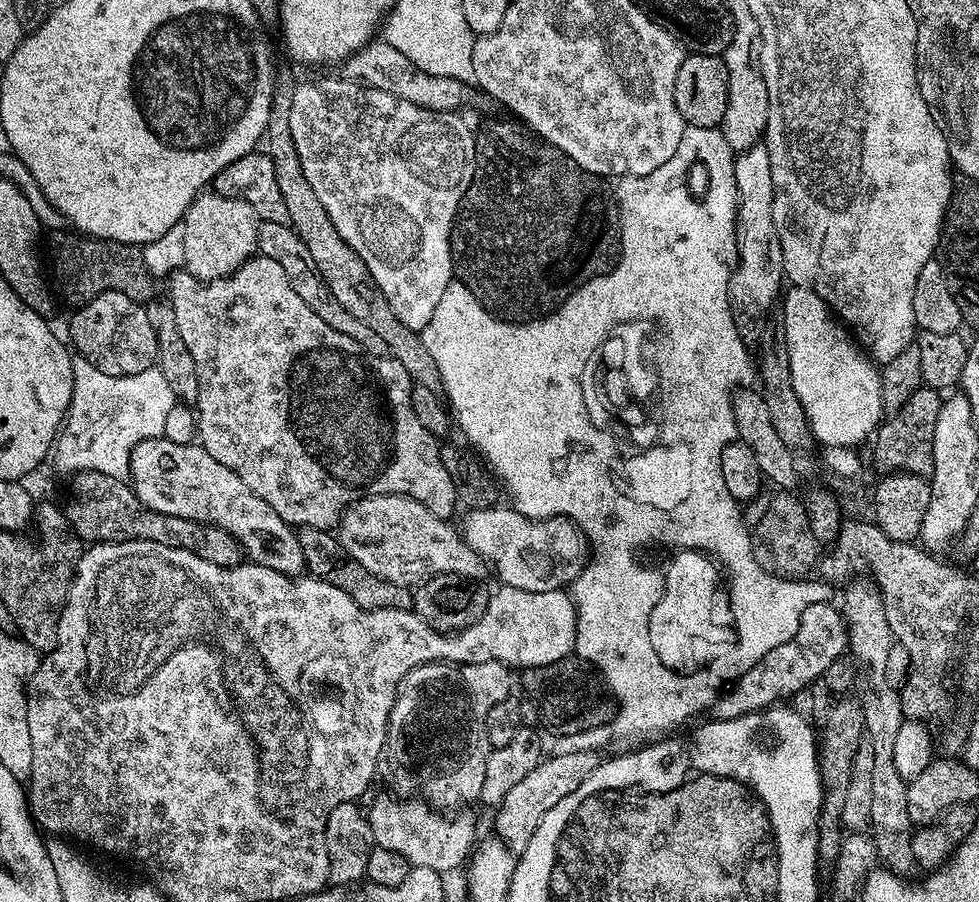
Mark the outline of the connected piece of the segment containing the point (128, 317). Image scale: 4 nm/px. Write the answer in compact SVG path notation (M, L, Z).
M103 292L89 304L79 305L72 316L70 344L83 359L111 376L133 376L156 363L156 325L141 301L126 298L126 294Z

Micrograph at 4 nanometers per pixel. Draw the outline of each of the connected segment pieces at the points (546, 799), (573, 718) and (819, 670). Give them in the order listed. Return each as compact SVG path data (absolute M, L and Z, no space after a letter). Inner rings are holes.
M590 750L579 751L576 754L549 755L547 758L541 759L540 764L534 766L534 770L530 770L530 774L526 774L526 778L522 778L522 782L518 782L506 794L506 798L502 798L502 802L495 809L495 835L513 854L524 852L526 842L530 842L530 838L534 838L534 830L538 830L538 822L542 822L542 818L546 818L549 810L553 806L558 806L558 802L562 802L562 798L566 798L566 794L574 794L574 790L578 790L578 786L582 786L582 782L586 782L586 778L590 778L590 774L594 774L594 770L599 766L601 759L602 756L599 751L592 752Z
M573 654L546 666L523 669L527 699L537 704L543 727L556 736L578 734L604 723L610 723L616 713L616 700L600 673L583 658Z
M817 602L807 606L802 614L798 630L788 642L769 650L765 657L750 666L732 681L727 690L721 691L711 704L710 716L713 720L733 720L746 714L763 712L765 708L788 702L791 696L811 689L812 684L826 669L848 652L849 623L841 609L832 604Z

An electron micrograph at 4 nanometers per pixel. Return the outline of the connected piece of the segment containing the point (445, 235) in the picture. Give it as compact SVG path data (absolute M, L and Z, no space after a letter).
M337 78L337 80L312 80L309 84L296 84L296 93L290 106L290 138L294 138L294 150L298 150L298 162L302 166L302 174L306 174L306 182L314 186L314 194L318 194L318 202L326 206L326 214L330 214L330 222L334 222L334 230L342 234L342 238L366 262L366 270L374 278L378 290L390 302L390 310L398 314L402 326L423 333L426 322L430 322L430 314L434 314L434 306L442 299L446 286L454 279L452 271L452 223L456 221L456 212L461 202L472 187L472 179L476 173L476 137L473 129L468 129L466 121L456 112L432 112L429 108L408 102L406 98L398 98L394 94L386 94L386 90L368 88L355 80Z

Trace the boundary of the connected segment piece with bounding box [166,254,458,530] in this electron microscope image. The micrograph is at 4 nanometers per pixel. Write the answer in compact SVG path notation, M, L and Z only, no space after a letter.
M257 254L251 260L247 260L241 268L234 270L234 274L220 276L216 280L200 280L186 270L179 270L169 275L166 283L170 319L178 322L182 342L186 342L186 350L190 350L191 356L194 357L194 370L198 374L198 398L194 411L200 447L206 450L206 454L210 454L210 458L222 462L226 470L234 470L234 474L238 474L238 478L242 478L242 482L246 482L246 486L250 486L250 490L254 490L254 494L258 494L258 498L270 505L287 524L300 528L335 529L344 511L354 501L366 495L364 484L372 484L371 495L409 496L422 502L422 506L426 506L426 510L430 510L438 518L448 520L451 517L451 512L458 508L456 487L450 474L446 474L446 466L442 466L441 441L432 436L430 430L426 430L426 426L422 426L422 422L418 422L418 417L414 415L414 381L410 378L406 366L402 366L402 362L393 360L387 354L374 356L371 352L365 352L361 350L358 342L354 342L354 338L346 338L346 334L338 334L334 326L326 326L326 322L322 322L322 318L318 318L318 314L314 314L314 310L306 306L306 302L302 302L298 290L294 290L290 278L286 278L286 270L282 270L282 266L274 262L274 258Z

